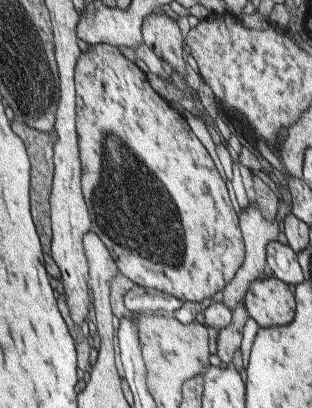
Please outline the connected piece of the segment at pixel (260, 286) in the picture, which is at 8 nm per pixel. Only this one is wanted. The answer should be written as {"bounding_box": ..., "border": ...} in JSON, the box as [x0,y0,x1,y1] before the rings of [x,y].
{"bounding_box":[244,276,296,328],"border":[[[273,276],[252,280],[244,294],[247,314],[265,328],[289,324],[296,308],[289,287]]]}

